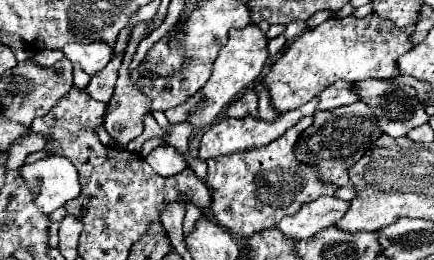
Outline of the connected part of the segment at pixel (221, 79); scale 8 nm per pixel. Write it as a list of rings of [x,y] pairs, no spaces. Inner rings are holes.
[[[251,23],[245,29],[229,31],[229,41],[219,51],[219,57],[217,57],[217,61],[213,65],[211,79],[191,99],[181,103],[179,107],[167,109],[165,117],[169,119],[171,125],[191,123],[197,129],[213,125],[219,119],[219,115],[241,95],[241,91],[245,91],[247,87],[251,87],[257,81],[257,77],[263,71],[265,61],[267,61],[267,35],[261,33],[257,25]]]

